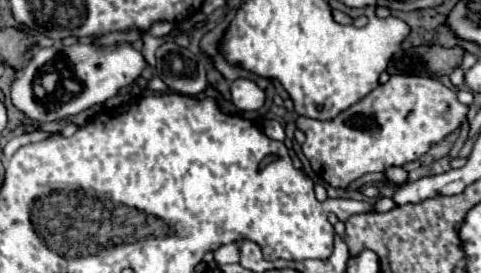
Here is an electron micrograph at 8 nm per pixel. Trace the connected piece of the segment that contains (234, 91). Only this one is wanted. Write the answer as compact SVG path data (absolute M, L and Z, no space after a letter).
M249 79L231 81L231 101L241 111L257 111L265 101L265 93Z

